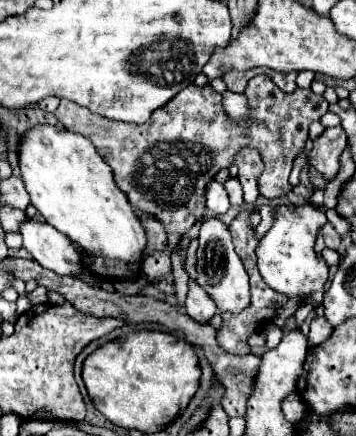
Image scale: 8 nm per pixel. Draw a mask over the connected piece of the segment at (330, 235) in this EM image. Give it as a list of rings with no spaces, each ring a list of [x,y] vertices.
[[[326,223],[324,227],[322,227],[322,233],[324,233],[324,245],[330,247],[330,249],[338,249],[338,245],[340,245],[340,235],[336,233],[336,229],[334,229],[330,223]]]

